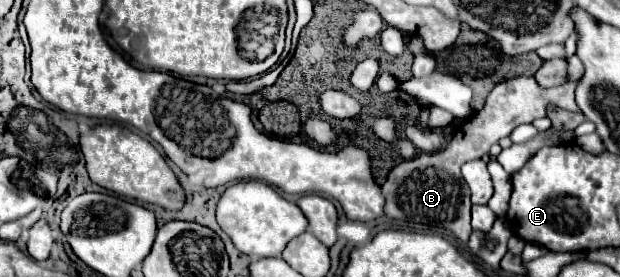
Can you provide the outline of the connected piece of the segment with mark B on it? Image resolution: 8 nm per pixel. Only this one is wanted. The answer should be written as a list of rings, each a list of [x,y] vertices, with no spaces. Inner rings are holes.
[[[519,76],[514,79],[500,81],[486,97],[486,107],[474,113],[468,121],[464,121],[454,133],[450,145],[436,153],[418,153],[410,161],[398,163],[386,183],[382,185],[382,195],[386,197],[386,217],[400,221],[414,221],[426,225],[438,225],[452,231],[460,241],[468,241],[472,231],[470,227],[470,191],[466,181],[460,175],[460,167],[466,161],[480,159],[490,151],[490,147],[500,139],[510,135],[516,125],[532,123],[538,117],[544,117],[546,107],[554,105],[568,111],[578,111],[574,101],[576,81],[544,89],[538,85],[534,77]]]

